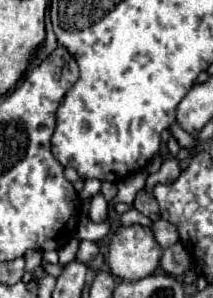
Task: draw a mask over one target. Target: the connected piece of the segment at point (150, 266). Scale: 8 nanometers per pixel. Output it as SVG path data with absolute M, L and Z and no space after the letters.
M119 225L109 242L107 265L113 275L123 281L139 281L153 275L159 267L161 247L153 237L151 227L143 225Z

